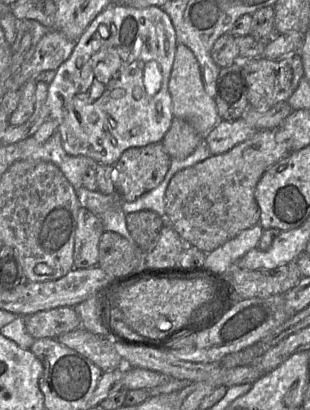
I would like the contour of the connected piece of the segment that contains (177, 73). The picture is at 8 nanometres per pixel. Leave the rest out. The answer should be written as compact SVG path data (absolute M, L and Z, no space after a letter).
M179 42L176 47L168 89L171 96L174 117L191 124L201 136L205 136L222 121L218 115L214 99L208 96L205 91L197 59L187 46Z

